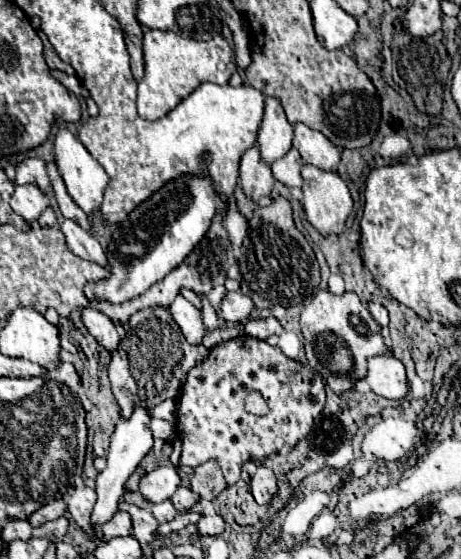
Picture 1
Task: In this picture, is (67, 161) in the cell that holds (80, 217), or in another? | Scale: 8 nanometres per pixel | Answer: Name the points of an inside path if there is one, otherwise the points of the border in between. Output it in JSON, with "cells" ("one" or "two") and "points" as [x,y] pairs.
{"cells":"two","points":[[55,160],[70,197],[87,214]]}

